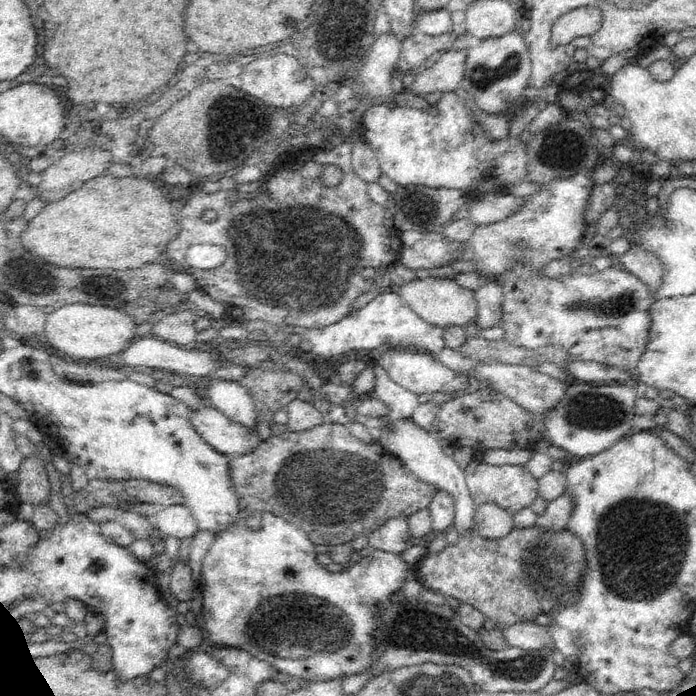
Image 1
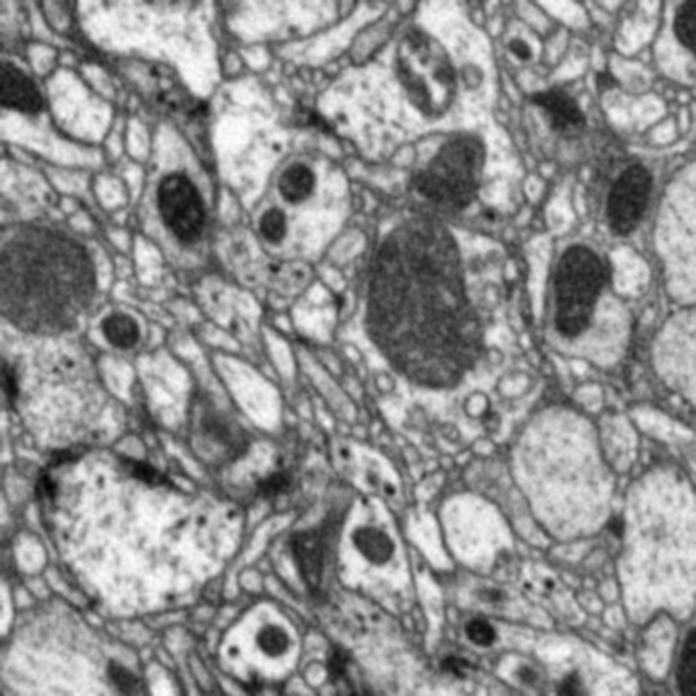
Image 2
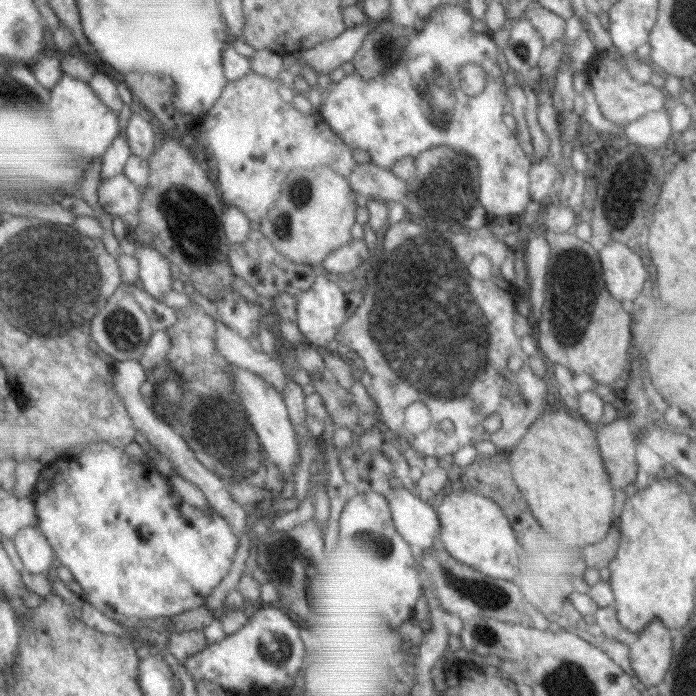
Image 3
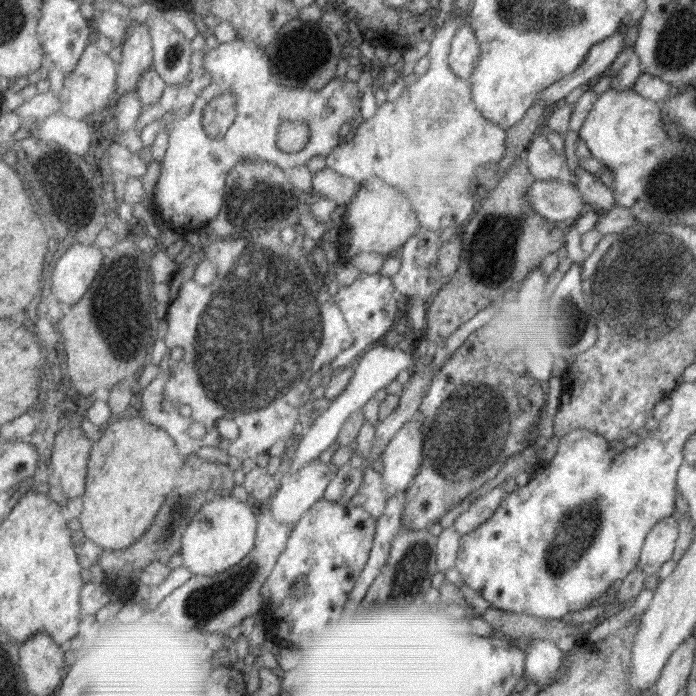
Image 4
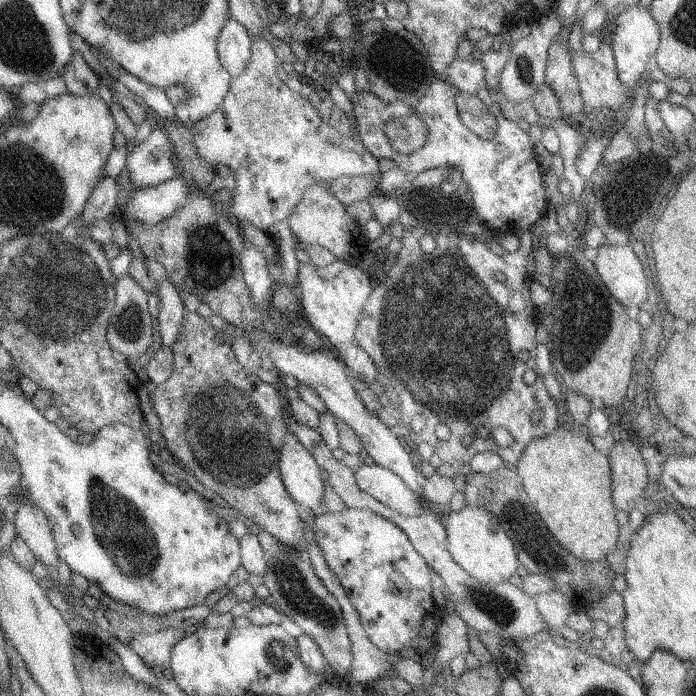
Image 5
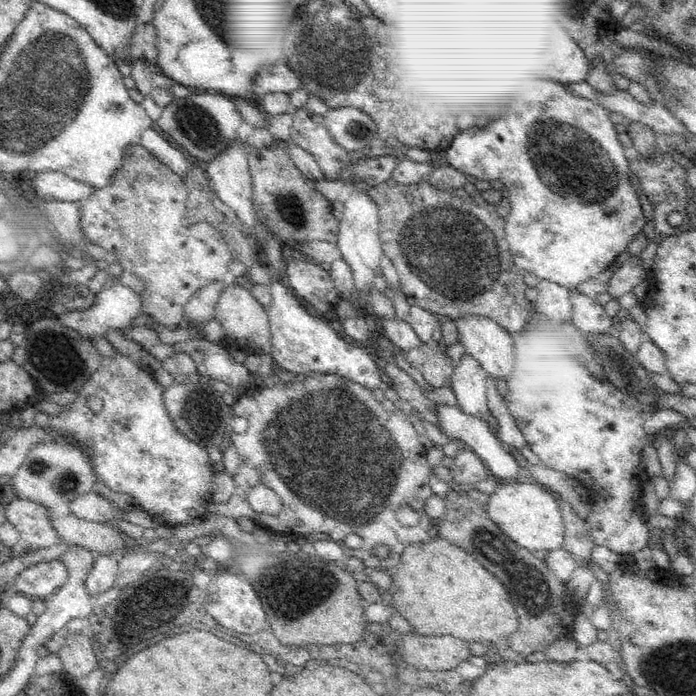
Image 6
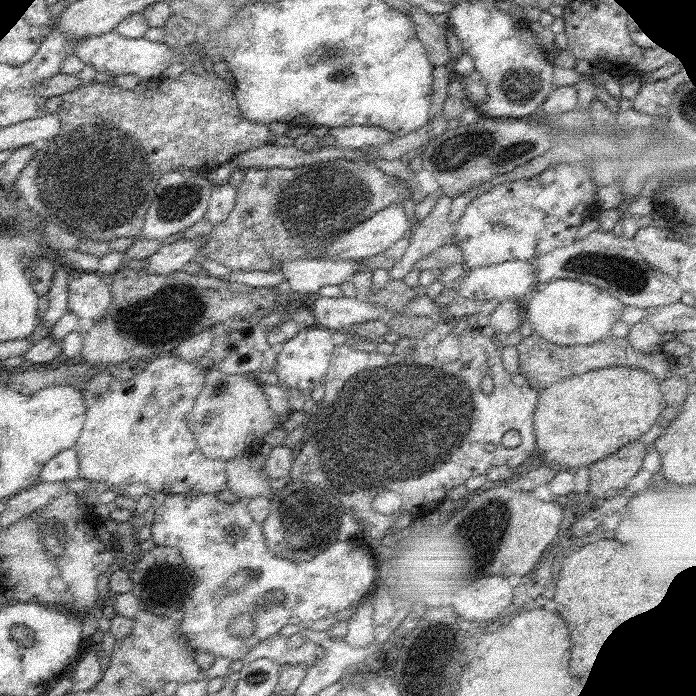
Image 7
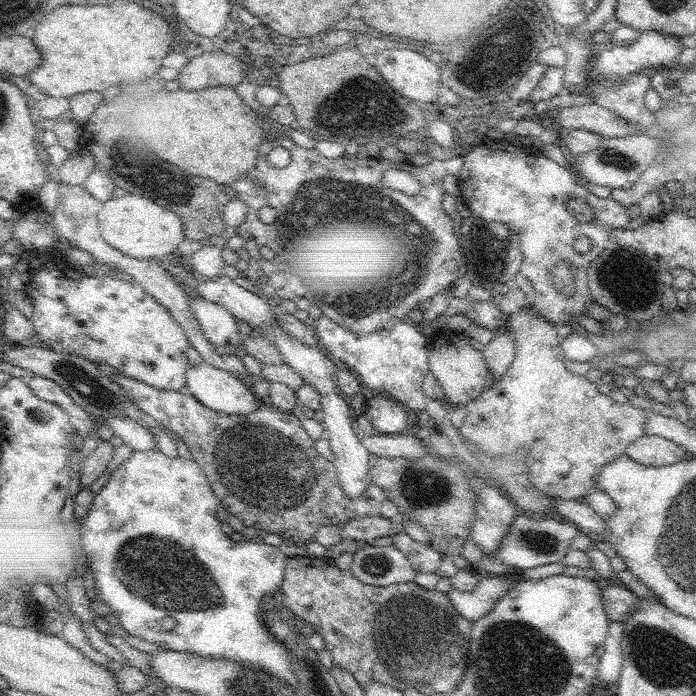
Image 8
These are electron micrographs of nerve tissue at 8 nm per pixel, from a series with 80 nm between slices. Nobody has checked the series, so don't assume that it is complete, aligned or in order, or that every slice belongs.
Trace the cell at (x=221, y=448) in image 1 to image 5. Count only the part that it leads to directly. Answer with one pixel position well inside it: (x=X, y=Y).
(x=303, y=479)

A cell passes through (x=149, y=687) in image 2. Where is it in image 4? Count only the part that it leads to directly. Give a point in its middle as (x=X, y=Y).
(x=542, y=659)

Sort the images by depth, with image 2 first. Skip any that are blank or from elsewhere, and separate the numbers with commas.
2, 3, 7, 4, 5, 8, 6, 1

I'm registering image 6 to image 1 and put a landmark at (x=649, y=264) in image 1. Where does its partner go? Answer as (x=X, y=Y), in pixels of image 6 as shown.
(x=70, y=222)

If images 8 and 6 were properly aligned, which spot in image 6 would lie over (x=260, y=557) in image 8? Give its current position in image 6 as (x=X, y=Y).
(x=477, y=159)

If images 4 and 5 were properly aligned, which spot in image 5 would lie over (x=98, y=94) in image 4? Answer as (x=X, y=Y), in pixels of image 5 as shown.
(x=598, y=97)

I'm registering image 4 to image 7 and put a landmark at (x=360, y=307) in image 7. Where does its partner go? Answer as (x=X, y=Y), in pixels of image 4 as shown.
(x=369, y=385)

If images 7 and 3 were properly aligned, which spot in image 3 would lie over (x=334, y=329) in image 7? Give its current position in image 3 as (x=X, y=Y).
(x=323, y=351)

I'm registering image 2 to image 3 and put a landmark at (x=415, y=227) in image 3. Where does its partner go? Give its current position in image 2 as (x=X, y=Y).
(x=412, y=220)

